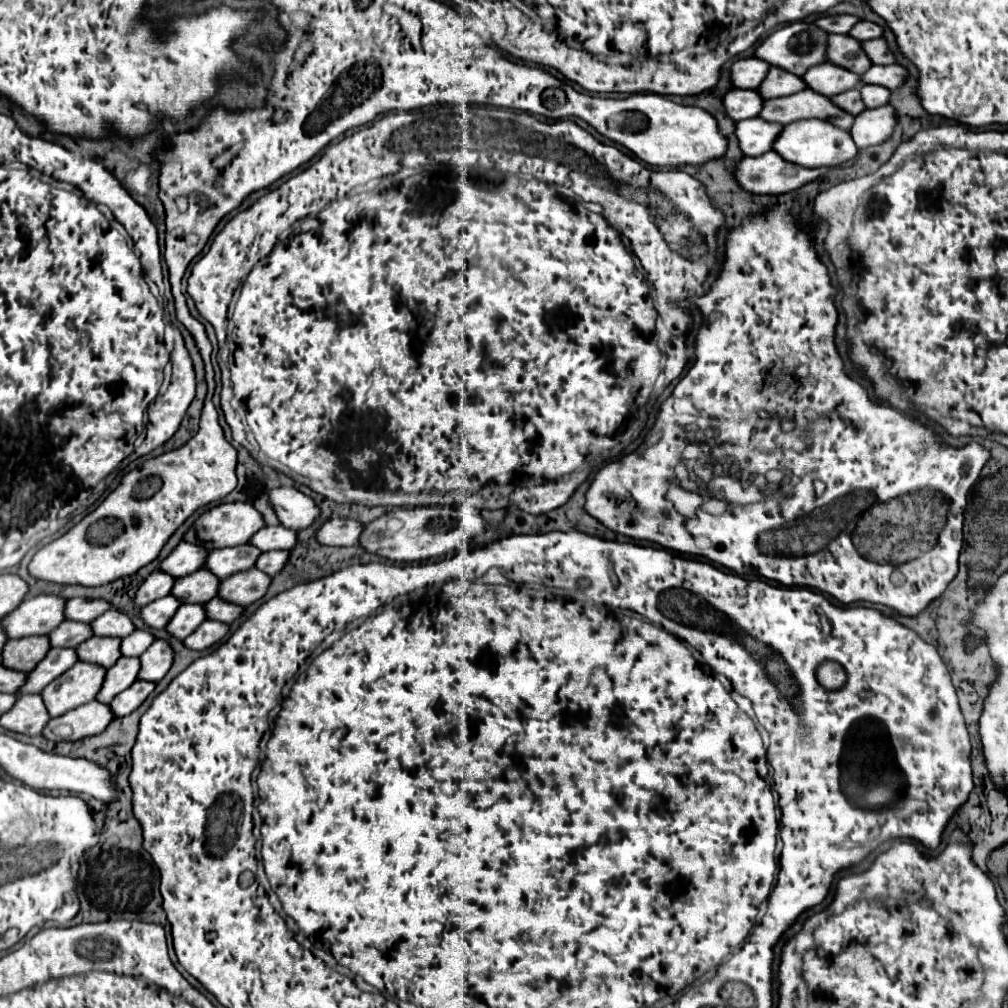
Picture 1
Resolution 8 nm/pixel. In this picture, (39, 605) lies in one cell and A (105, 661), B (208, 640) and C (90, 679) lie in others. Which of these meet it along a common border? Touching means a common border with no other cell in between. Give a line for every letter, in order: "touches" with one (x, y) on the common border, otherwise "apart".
A: apart
B: apart
C: apart

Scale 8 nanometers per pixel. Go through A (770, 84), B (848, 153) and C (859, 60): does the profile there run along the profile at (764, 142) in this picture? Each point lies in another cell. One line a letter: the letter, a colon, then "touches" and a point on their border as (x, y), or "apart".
A: apart
B: touches (774, 138)
C: apart

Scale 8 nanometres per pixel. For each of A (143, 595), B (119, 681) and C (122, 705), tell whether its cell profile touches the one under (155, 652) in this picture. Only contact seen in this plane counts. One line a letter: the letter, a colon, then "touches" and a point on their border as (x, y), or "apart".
A: apart
B: touches (138, 667)
C: touches (146, 681)

